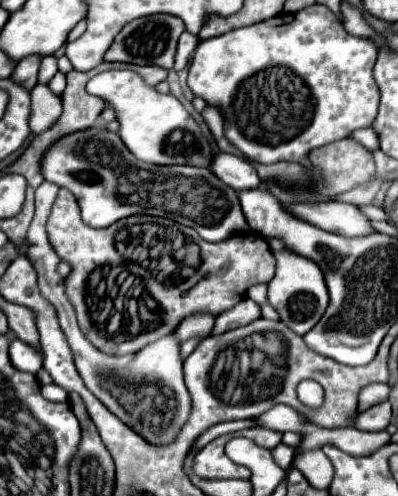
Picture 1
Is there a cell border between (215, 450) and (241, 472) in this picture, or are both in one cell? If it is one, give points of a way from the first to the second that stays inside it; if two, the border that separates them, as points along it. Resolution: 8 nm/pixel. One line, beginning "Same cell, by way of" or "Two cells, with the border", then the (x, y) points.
Same cell, by way of (217, 463), (239, 474)

